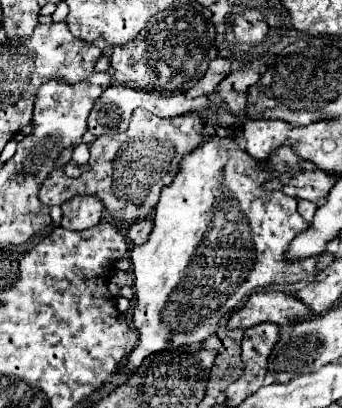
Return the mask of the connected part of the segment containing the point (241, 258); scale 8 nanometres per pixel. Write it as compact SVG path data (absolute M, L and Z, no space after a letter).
M211 135L203 145L195 147L181 159L181 171L177 171L173 183L161 189L161 199L155 207L155 227L145 245L131 249L131 265L135 275L135 299L133 327L139 331L139 341L129 355L129 367L135 371L145 357L157 351L169 351L179 345L203 343L219 321L235 311L249 293L273 283L299 283L313 281L317 275L317 263L321 255L305 259L287 259L285 253L291 241L309 229L309 223L297 213L297 197L281 191L263 189L269 179L277 175L299 175L303 159L289 147L277 147L269 159L259 161L239 147L233 137Z

